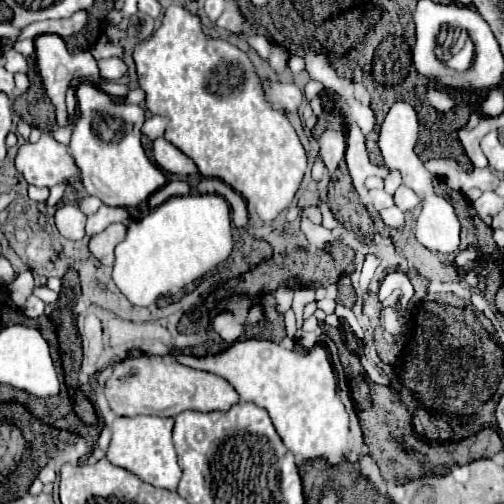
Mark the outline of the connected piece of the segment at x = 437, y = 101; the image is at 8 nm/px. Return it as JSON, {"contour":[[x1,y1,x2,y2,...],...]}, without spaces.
{"contour":[[430,88,430,90,428,90,428,102,430,102,436,110,440,110,440,112,448,112,448,110,456,104,456,100,454,100,448,92,436,90,436,88]]}

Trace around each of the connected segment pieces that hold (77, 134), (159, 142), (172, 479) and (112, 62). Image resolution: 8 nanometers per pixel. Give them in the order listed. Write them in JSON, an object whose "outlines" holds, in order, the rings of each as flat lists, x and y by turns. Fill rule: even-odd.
{"outlines":[[[80,84,76,88,76,100,78,100,78,122,72,132,70,140,70,154,78,166,80,182,90,196,98,196,108,206,126,206,134,208,140,206,144,200,148,200,156,190,160,190,166,184,166,174,148,160,142,148,142,134,140,128,144,124,144,110,136,104,122,104,110,98,108,94,100,92,96,86]],[[156,138,152,144,152,150,154,150,156,164,170,174,184,174,186,176,186,174,198,172,194,162,164,138]],[[134,416,134,418,116,418,112,422,112,440,106,452,106,458,124,470,130,470,140,480,166,490,176,490,180,482,180,468,176,460,176,450,172,442,174,418,162,416]],[[118,58,100,60,98,66,100,66,100,76,104,76,106,80,116,80,116,78,126,74,126,64,122,60,118,60]]]}

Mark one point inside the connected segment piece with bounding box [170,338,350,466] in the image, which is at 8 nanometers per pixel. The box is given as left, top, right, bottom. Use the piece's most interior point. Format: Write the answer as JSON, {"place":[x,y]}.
{"place":[298,389]}

